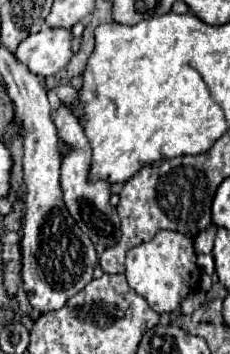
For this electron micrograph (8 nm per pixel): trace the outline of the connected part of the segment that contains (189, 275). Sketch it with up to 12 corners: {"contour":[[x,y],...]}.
{"contour":[[159,231],[127,251],[129,287],[157,313],[197,289],[193,237]]}

